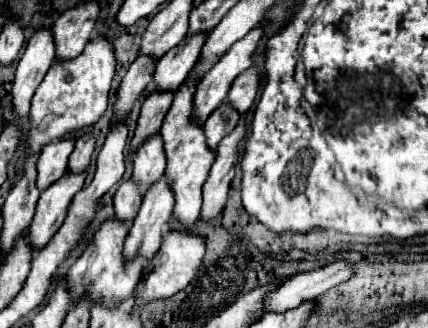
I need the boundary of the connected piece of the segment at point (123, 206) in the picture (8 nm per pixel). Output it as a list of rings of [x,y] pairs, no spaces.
[[[132,178],[122,182],[114,194],[114,210],[122,220],[134,220],[142,204],[142,190]]]

